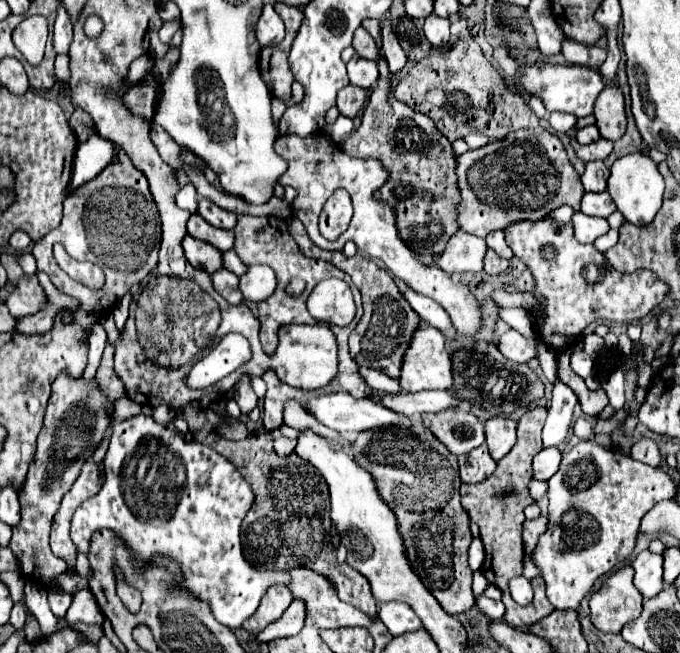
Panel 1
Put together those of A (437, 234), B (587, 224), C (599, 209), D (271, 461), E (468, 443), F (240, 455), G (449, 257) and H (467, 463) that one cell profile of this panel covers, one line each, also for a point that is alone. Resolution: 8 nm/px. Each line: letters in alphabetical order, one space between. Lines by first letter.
A
B
C
D F
E
G
H

